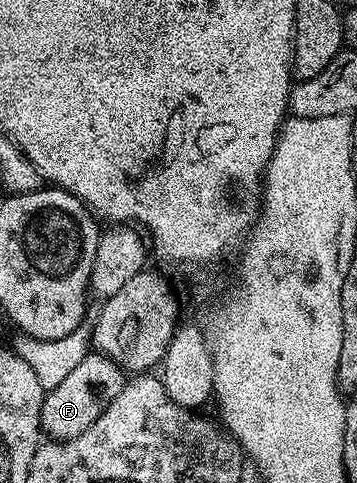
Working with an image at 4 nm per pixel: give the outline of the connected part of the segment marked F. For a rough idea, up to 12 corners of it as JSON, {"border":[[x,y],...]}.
{"border":[[88,352],[44,395],[40,429],[69,442],[122,392],[126,371]]}

